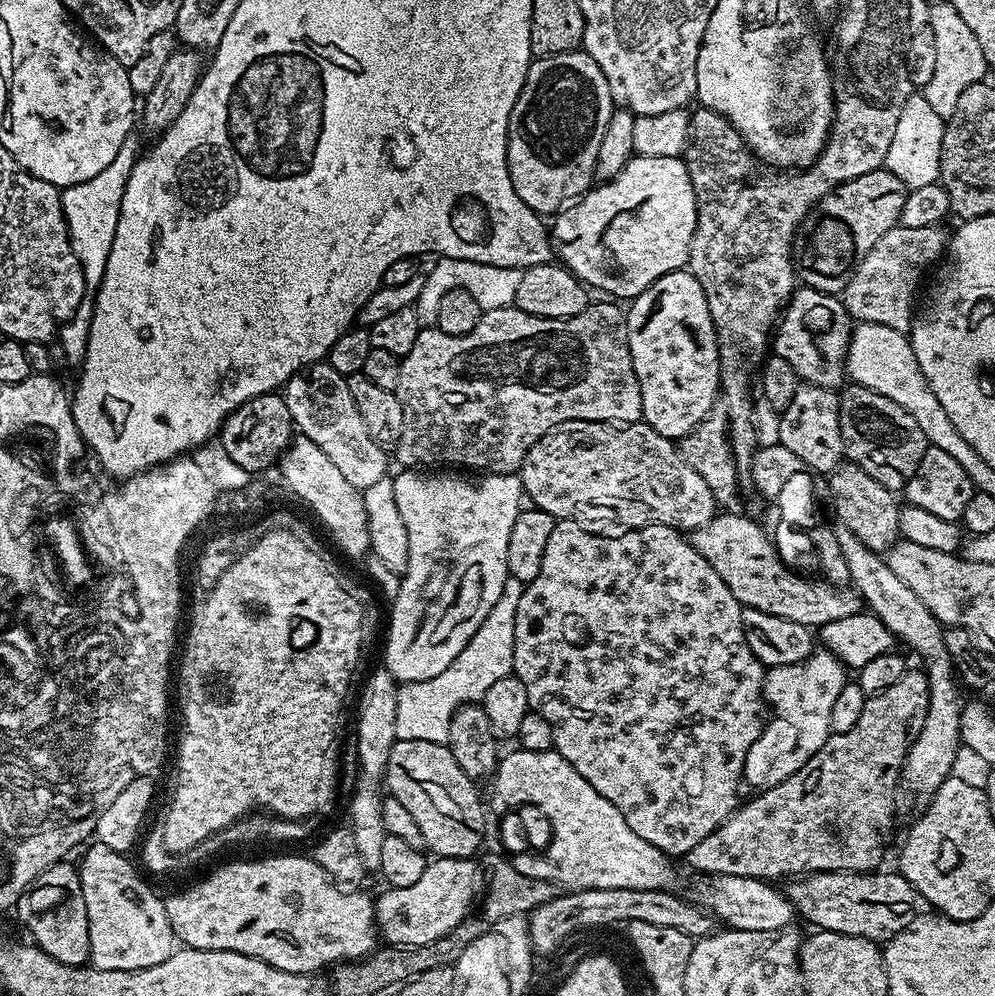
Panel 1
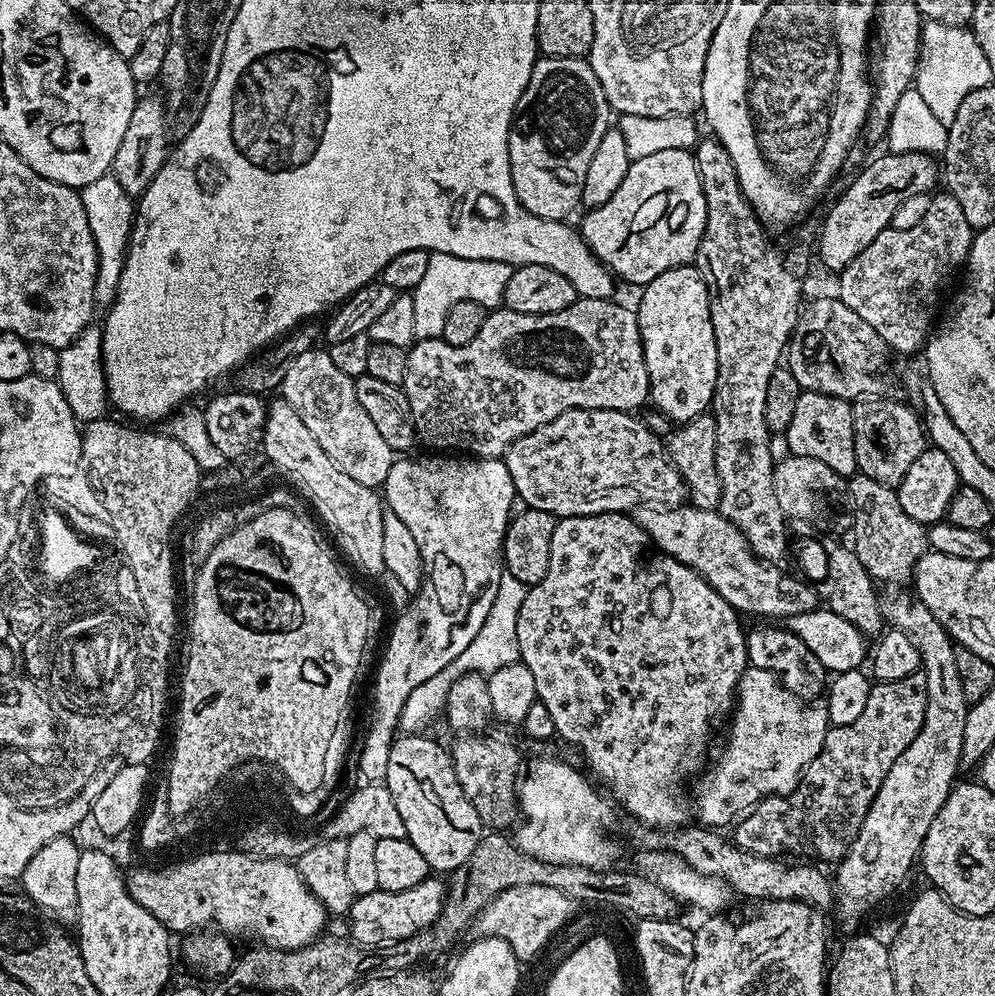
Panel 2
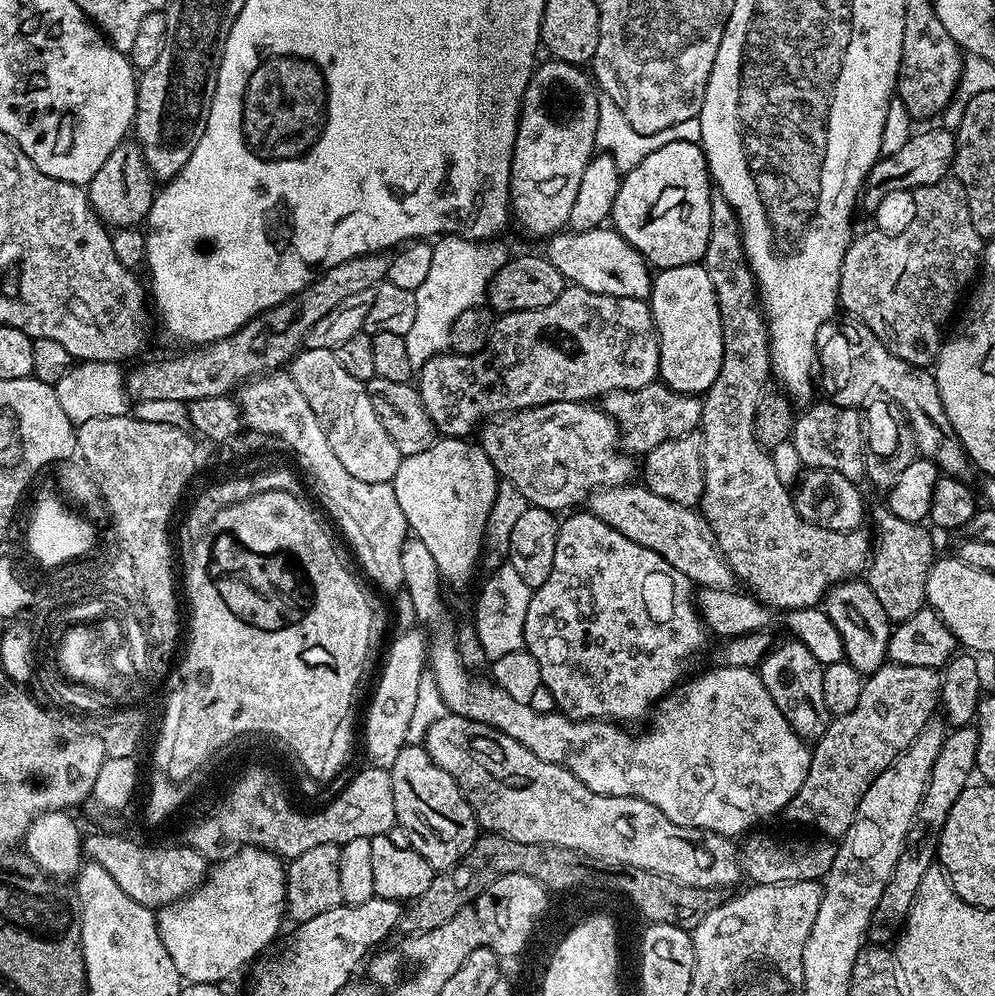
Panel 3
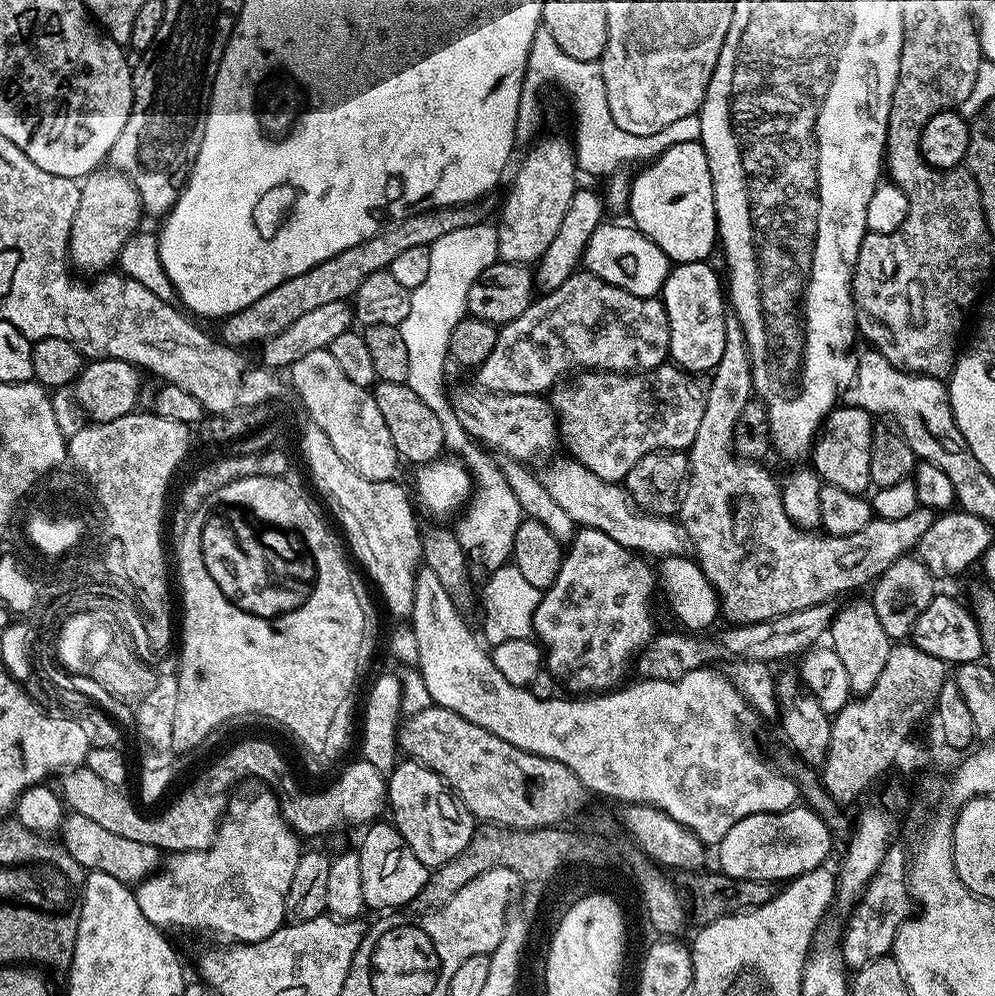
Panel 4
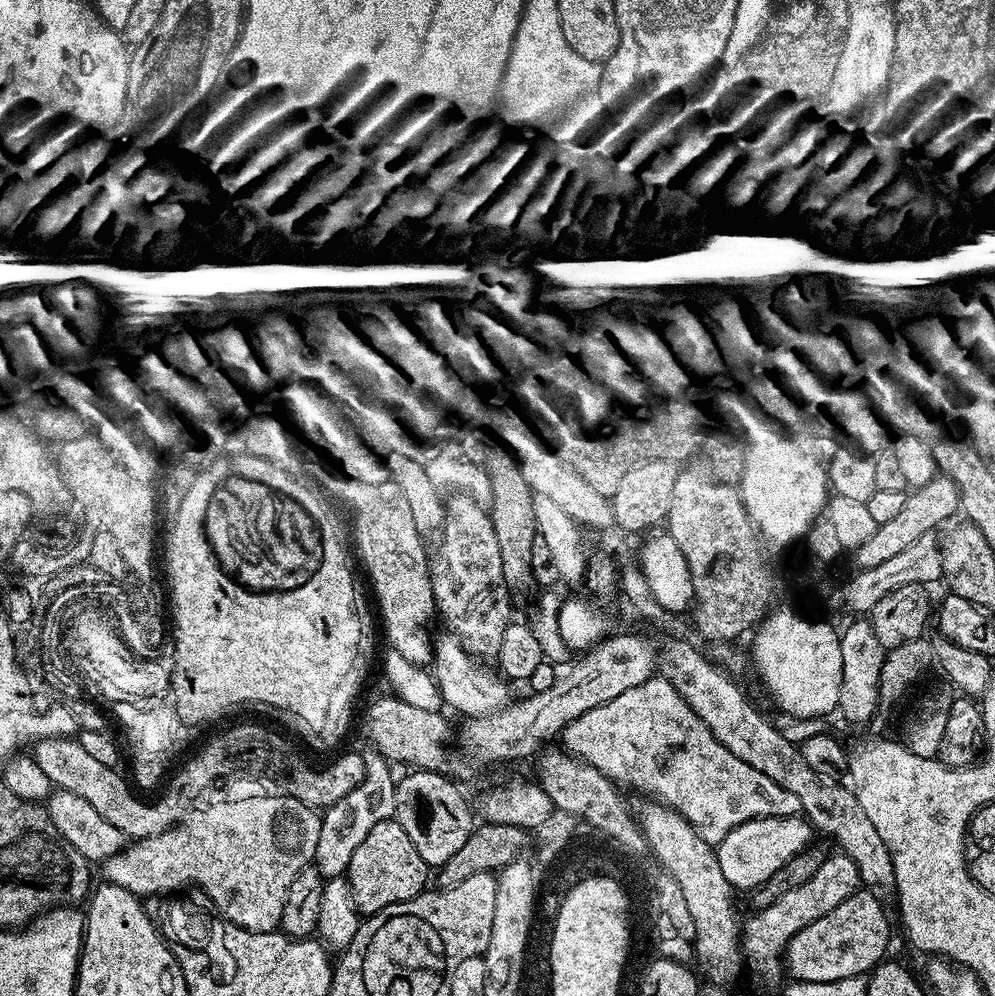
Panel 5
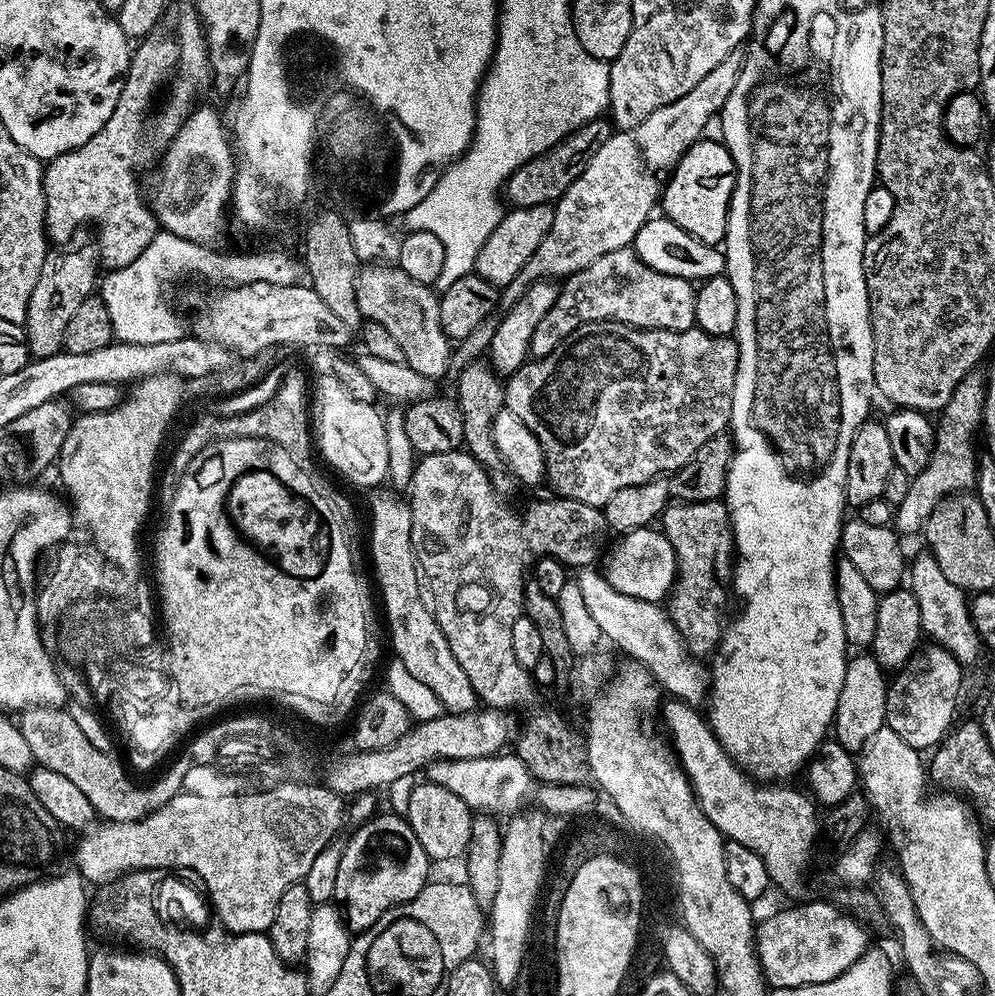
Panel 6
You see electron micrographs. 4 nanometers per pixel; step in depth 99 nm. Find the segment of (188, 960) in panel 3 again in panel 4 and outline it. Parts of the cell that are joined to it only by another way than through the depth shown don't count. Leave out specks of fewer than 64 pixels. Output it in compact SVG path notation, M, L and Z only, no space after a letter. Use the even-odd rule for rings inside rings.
M275 795L256 796L237 816L231 816L221 823L214 842L206 850L171 853L159 871L135 885L138 906L155 928L217 932L228 939L225 941L253 944L262 938L270 938L270 934L285 923L286 890L290 890L290 878L294 878L294 870L298 867L301 837L281 814L280 802Z

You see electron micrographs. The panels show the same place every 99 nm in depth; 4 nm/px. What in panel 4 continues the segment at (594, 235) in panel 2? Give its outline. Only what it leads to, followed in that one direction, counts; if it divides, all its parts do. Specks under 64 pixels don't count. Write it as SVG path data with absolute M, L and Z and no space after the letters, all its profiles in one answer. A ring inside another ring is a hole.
M672 142L669 143L669 148L665 147L660 155L655 157L647 166L641 170L637 176L633 175L630 180L628 189L628 207L627 215L632 215L631 223L640 231L646 238L650 238L658 246L658 250L662 250L662 254L668 256L669 261L673 265L689 264L690 262L698 262L699 260L707 261L708 255L712 252L712 247L715 249L718 244L718 233L716 231L716 207L714 206L714 186L712 185L712 175L710 174L710 166L708 159L704 153L704 145L699 142L682 142L681 144Z

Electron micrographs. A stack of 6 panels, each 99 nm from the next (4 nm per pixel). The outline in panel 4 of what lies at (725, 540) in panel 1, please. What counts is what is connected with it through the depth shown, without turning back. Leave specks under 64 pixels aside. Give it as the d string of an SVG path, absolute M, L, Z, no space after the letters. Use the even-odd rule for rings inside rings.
M574 459L554 461L542 473L542 481L554 501L566 510L574 524L580 528L602 530L602 534L614 538L618 546L626 546L648 558L683 556L689 551L688 535L679 519L641 508L624 489L623 483L598 478L598 474Z

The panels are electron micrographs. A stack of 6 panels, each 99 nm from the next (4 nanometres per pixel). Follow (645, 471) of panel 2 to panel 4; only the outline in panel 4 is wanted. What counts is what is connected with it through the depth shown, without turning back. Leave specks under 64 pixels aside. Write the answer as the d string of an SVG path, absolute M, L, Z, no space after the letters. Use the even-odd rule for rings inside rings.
M471 386L472 388L460 388L456 393L451 393L450 396L450 412L454 417L456 415L455 423L462 430L466 430L472 439L479 442L485 449L491 450L493 453L499 454L501 457L508 457L512 460L523 462L531 462L539 452L548 452L555 444L558 444L558 421L556 413L552 411L552 405L543 395L540 394L510 394L509 392L486 392L479 386Z

